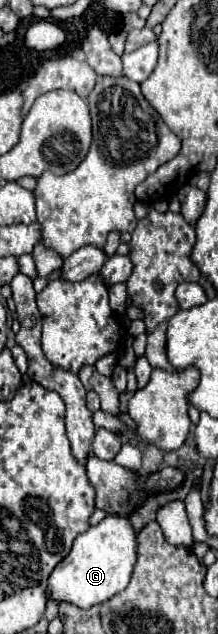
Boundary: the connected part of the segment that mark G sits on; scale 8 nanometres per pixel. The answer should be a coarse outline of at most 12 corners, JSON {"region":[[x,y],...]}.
{"region":[[129,516],[79,534],[49,576],[79,608],[127,588],[137,562]]}

